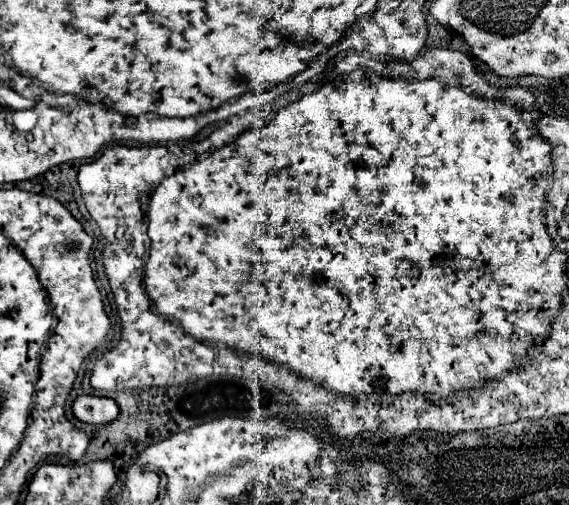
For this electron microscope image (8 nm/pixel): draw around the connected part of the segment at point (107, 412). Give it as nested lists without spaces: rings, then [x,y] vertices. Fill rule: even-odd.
[[[79,396],[73,402],[73,414],[83,424],[103,426],[103,424],[111,424],[117,418],[119,408],[117,408],[117,404],[111,398]]]

